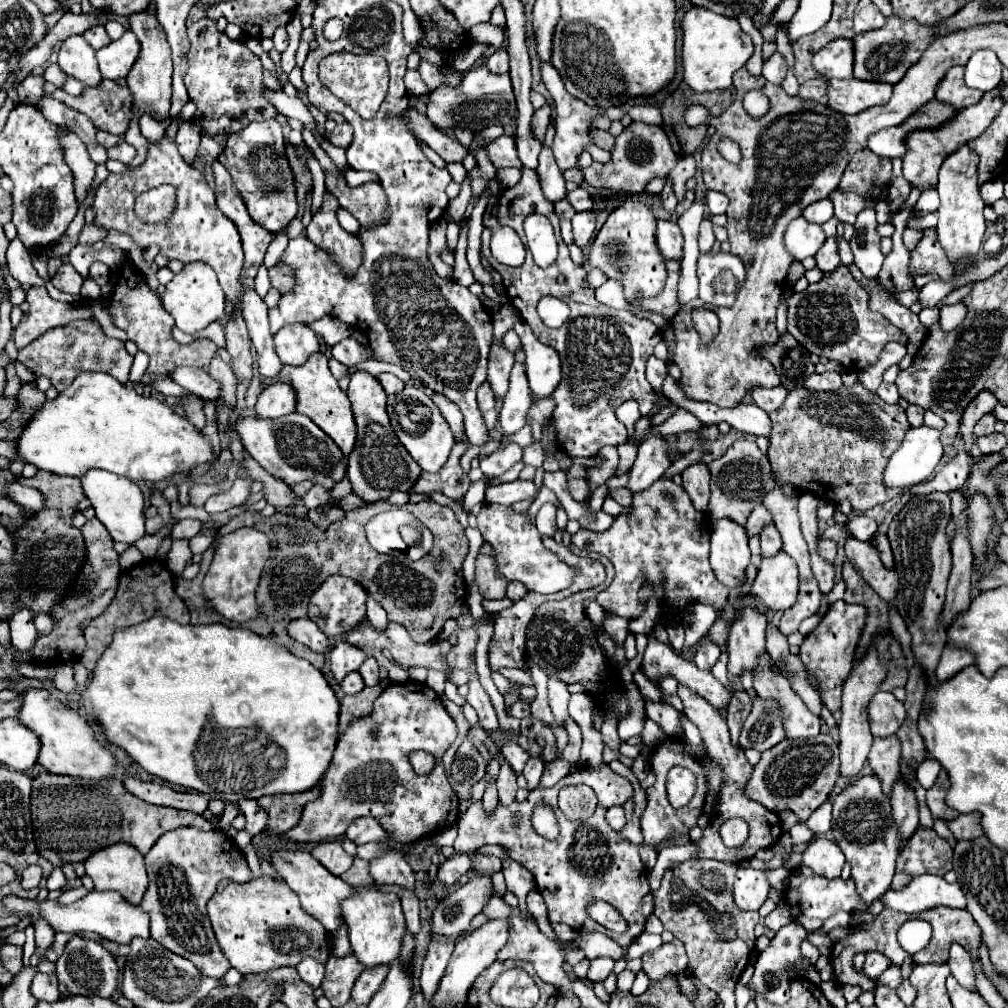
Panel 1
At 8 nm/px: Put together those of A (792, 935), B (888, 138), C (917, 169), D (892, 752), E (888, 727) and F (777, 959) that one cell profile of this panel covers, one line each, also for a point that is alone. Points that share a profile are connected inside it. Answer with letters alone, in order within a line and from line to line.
A F
B
C
D
E

